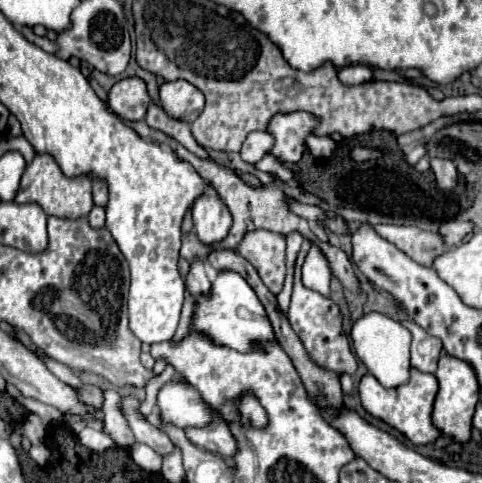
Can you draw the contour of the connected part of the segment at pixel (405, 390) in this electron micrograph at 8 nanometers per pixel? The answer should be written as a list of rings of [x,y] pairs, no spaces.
[[[412,369],[410,381],[400,385],[400,387],[394,387],[394,389],[386,389],[372,375],[364,375],[358,391],[360,391],[362,405],[370,415],[382,419],[384,423],[388,423],[390,427],[400,431],[414,445],[434,443],[442,435],[436,429],[436,425],[432,423],[432,407],[434,407],[434,399],[436,399],[436,393],[438,393],[438,379],[434,375],[418,373],[418,369]]]

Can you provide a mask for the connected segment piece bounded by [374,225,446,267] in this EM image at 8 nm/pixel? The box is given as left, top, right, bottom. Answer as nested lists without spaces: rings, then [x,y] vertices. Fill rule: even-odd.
[[[374,225],[374,229],[378,229],[380,237],[424,267],[432,267],[434,259],[446,251],[444,237],[432,231],[422,231],[412,225]]]

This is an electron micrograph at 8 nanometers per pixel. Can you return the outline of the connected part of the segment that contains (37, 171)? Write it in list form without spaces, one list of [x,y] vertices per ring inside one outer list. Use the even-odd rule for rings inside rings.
[[[36,153],[34,161],[26,167],[22,175],[16,203],[38,203],[46,211],[46,215],[56,215],[56,217],[66,217],[66,219],[84,217],[94,207],[92,177],[90,175],[66,177],[50,153]]]

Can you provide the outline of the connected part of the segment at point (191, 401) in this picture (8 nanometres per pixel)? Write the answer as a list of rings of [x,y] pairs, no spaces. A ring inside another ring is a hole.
[[[166,383],[158,391],[156,405],[164,421],[172,421],[180,429],[190,425],[202,427],[212,415],[216,415],[216,409],[204,405],[202,395],[188,383]]]

